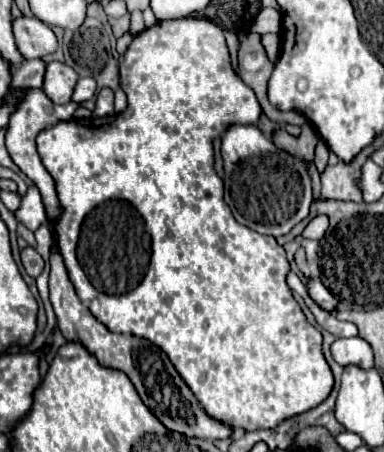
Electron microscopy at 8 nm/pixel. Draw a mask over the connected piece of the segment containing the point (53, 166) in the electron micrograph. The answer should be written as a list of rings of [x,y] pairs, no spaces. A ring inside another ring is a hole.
[[[187,17],[183,20],[167,20],[157,22],[155,26],[143,30],[137,34],[121,62],[121,86],[127,94],[127,110],[121,114],[111,114],[105,118],[91,116],[87,120],[69,120],[51,126],[49,130],[43,130],[37,136],[37,150],[41,156],[43,166],[53,176],[57,184],[59,202],[63,208],[61,220],[55,224],[57,232],[57,244],[61,248],[65,266],[69,270],[69,276],[73,280],[73,286],[77,290],[77,296],[81,302],[93,312],[97,320],[101,320],[111,332],[119,334],[133,334],[151,340],[157,344],[171,360],[171,364],[177,368],[179,376],[185,380],[185,384],[191,388],[195,398],[199,400],[201,408],[215,420],[231,426],[231,428],[243,428],[247,432],[259,430],[259,428],[275,428],[287,418],[299,416],[315,406],[319,406],[333,388],[333,372],[321,352],[321,332],[313,328],[301,306],[295,302],[285,276],[289,272],[289,260],[285,258],[283,246],[277,244],[273,236],[263,236],[253,232],[251,228],[241,226],[229,206],[223,200],[223,180],[213,170],[213,140],[221,136],[229,126],[233,124],[255,124],[261,116],[261,106],[255,98],[255,92],[237,76],[237,72],[231,66],[231,56],[227,50],[227,42],[223,36],[223,30],[205,20],[205,18]],[[203,58],[211,58],[213,70],[209,74],[207,64]]]

